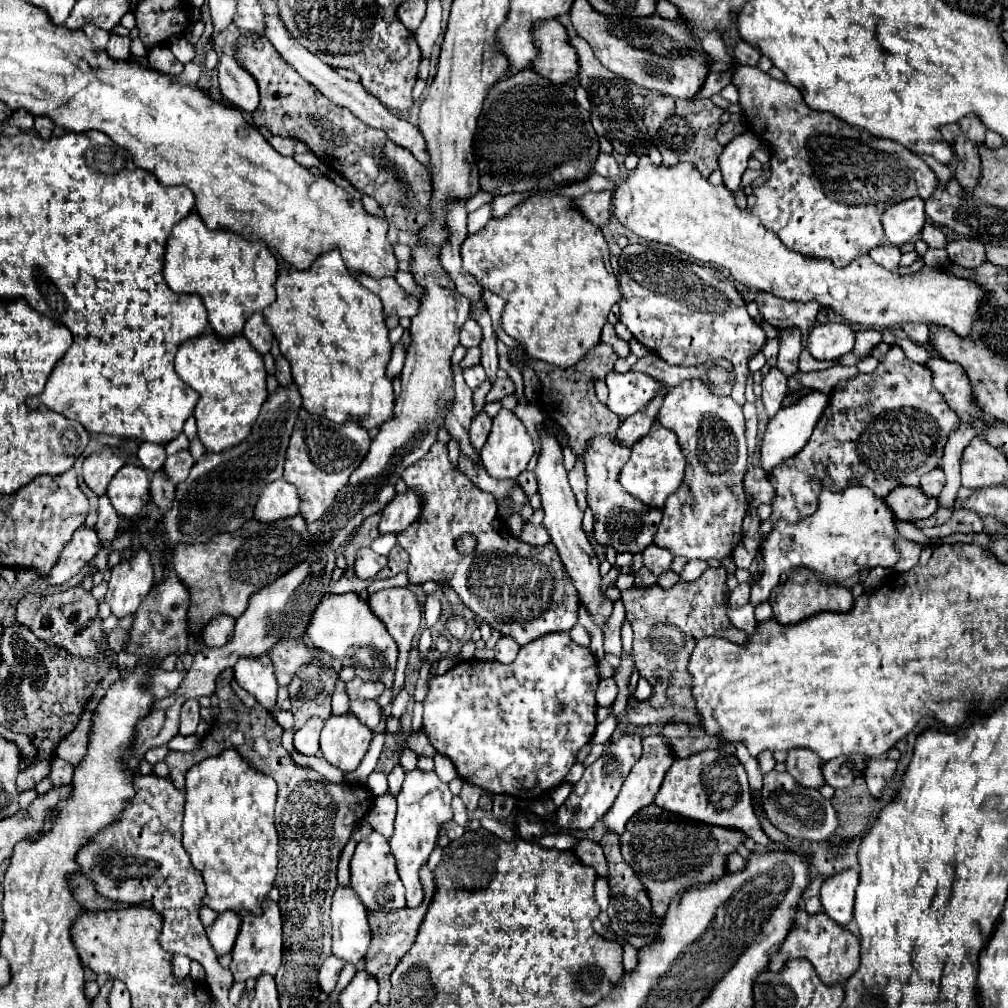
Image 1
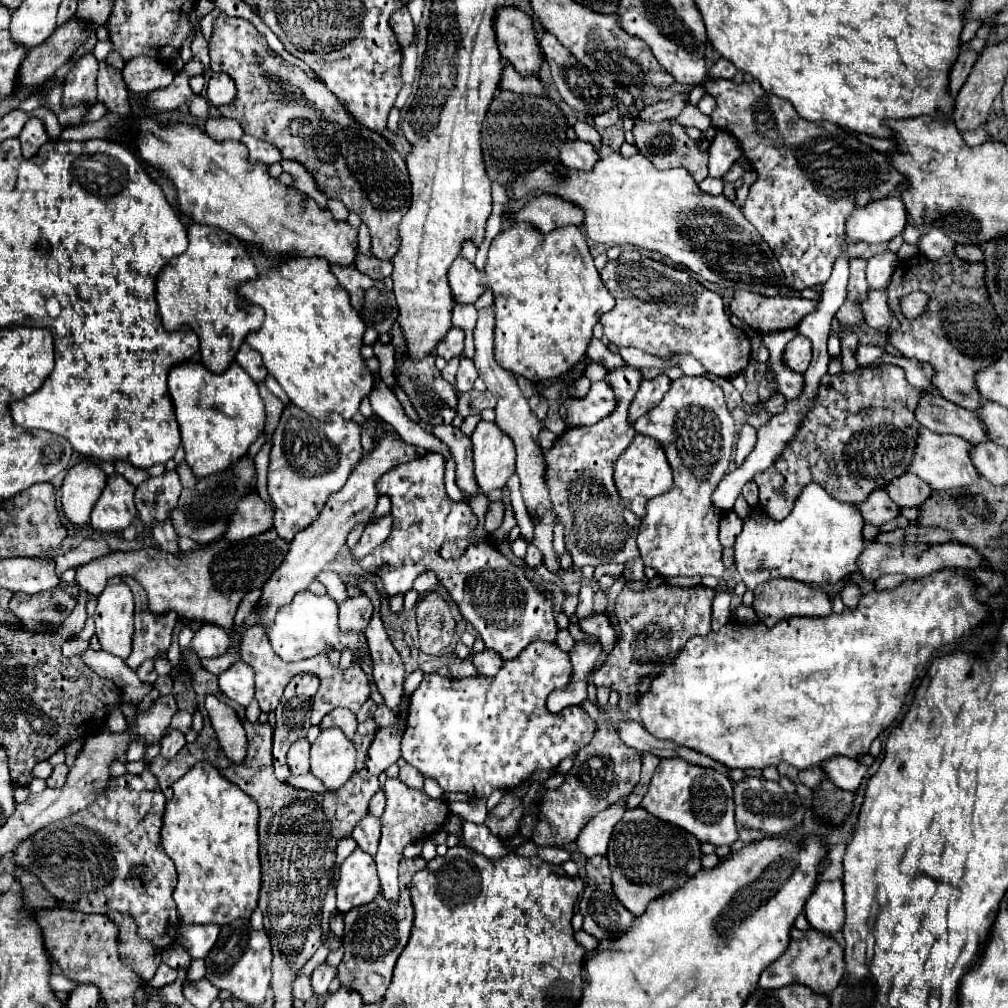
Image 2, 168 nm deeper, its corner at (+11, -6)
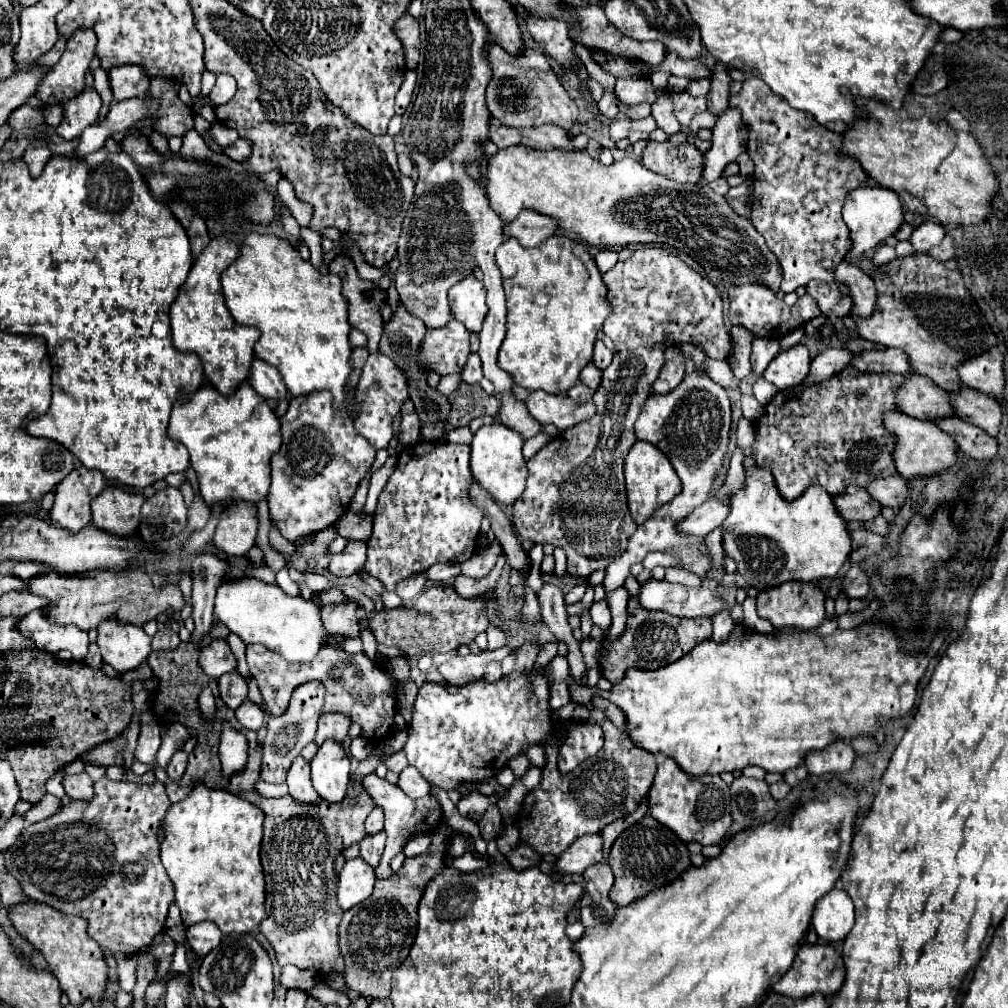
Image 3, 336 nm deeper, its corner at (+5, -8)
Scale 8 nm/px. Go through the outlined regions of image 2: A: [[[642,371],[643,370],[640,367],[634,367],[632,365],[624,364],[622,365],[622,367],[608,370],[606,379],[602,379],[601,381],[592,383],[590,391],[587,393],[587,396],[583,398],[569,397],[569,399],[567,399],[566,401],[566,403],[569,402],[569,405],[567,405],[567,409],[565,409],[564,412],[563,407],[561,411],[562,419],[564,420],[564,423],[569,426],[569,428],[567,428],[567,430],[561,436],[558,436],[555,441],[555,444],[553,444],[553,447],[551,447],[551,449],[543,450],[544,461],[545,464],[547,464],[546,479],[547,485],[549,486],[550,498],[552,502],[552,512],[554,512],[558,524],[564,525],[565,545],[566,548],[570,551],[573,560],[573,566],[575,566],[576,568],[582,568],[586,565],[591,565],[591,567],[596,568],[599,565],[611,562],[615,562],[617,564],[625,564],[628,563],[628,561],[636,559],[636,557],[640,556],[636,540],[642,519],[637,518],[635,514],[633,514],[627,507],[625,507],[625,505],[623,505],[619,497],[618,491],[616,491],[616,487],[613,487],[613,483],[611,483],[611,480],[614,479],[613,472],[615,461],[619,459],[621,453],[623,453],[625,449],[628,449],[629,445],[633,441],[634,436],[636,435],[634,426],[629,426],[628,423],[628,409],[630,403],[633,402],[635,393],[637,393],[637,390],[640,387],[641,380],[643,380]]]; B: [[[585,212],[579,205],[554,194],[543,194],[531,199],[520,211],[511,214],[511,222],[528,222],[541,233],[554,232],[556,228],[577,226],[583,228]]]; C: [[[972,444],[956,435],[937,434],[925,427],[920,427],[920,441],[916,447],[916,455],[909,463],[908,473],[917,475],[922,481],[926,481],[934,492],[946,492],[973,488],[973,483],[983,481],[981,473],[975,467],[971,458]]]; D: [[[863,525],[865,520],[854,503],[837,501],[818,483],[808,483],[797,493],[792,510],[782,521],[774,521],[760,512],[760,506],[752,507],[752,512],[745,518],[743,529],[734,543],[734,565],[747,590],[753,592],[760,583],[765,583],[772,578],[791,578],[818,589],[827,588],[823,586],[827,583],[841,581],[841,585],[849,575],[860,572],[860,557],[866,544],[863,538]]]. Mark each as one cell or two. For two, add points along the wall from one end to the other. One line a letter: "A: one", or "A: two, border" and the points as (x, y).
A: two, border (605, 380), (611, 385), (616, 396), (615, 410), (594, 424), (571, 425), (569, 427)
B: one
C: one
D: one

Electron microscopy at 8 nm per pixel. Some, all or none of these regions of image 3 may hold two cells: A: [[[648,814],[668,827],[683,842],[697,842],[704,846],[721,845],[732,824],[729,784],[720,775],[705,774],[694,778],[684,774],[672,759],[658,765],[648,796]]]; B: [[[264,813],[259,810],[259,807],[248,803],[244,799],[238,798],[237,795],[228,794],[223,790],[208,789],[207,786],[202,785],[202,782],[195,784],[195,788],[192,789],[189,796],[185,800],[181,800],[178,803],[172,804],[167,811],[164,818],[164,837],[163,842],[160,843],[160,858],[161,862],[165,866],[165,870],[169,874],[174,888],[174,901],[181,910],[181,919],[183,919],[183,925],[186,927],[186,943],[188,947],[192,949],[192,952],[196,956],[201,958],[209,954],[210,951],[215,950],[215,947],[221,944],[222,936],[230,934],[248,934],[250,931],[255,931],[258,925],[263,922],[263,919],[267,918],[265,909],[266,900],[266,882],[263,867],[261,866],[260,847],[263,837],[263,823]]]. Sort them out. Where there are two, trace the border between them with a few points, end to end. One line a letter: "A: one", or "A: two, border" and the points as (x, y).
A: one
B: two, border (186, 928), (201, 921), (211, 921), (222, 935)

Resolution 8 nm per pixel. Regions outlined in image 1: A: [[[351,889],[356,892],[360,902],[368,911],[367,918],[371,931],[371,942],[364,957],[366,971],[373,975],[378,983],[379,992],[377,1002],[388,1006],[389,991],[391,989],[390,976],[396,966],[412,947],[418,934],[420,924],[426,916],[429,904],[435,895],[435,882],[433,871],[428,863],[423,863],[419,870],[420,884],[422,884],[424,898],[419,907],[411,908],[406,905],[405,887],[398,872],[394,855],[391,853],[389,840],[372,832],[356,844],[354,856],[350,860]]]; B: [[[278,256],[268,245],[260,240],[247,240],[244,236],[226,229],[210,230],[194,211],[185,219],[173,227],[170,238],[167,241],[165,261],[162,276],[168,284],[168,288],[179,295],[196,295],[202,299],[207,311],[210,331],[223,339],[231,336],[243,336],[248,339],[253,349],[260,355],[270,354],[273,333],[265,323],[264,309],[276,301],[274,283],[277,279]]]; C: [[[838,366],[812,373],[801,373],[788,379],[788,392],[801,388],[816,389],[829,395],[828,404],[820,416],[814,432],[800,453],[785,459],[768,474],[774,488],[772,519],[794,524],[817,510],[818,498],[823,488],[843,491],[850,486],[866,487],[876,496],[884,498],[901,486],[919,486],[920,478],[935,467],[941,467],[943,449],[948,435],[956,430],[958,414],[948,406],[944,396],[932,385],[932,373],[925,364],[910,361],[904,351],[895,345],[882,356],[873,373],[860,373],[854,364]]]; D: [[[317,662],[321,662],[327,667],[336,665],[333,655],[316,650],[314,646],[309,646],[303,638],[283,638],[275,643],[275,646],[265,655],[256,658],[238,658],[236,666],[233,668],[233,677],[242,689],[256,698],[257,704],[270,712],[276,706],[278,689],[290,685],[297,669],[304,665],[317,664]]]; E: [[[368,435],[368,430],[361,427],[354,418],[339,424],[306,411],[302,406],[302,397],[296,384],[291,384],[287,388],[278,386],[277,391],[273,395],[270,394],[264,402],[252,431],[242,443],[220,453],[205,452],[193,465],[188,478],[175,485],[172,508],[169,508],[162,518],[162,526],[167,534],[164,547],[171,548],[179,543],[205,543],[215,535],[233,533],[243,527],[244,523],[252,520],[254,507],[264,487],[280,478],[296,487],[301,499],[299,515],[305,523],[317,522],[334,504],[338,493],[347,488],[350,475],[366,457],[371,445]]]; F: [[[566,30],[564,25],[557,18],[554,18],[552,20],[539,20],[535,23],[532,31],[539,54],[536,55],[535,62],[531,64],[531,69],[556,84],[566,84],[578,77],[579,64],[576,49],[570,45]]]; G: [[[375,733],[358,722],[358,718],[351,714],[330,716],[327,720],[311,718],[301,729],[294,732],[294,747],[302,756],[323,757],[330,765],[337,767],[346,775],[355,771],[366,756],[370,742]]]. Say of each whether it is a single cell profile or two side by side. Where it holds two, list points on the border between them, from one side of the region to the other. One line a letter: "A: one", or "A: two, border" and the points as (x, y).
A: two, border (406, 907), (388, 911), (368, 911)
B: two, border (262, 313), (255, 312), (245, 321), (243, 333)
C: two, border (858, 373), (850, 378), (840, 380), (829, 394)
D: two, border (267, 653), (272, 664), (273, 675), (279, 687)
E: two, border (302, 408), (296, 414), (296, 419), (288, 439), (282, 468), (283, 477)
F: one
G: two, border (325, 720), (318, 737), (318, 751), (320, 754)

